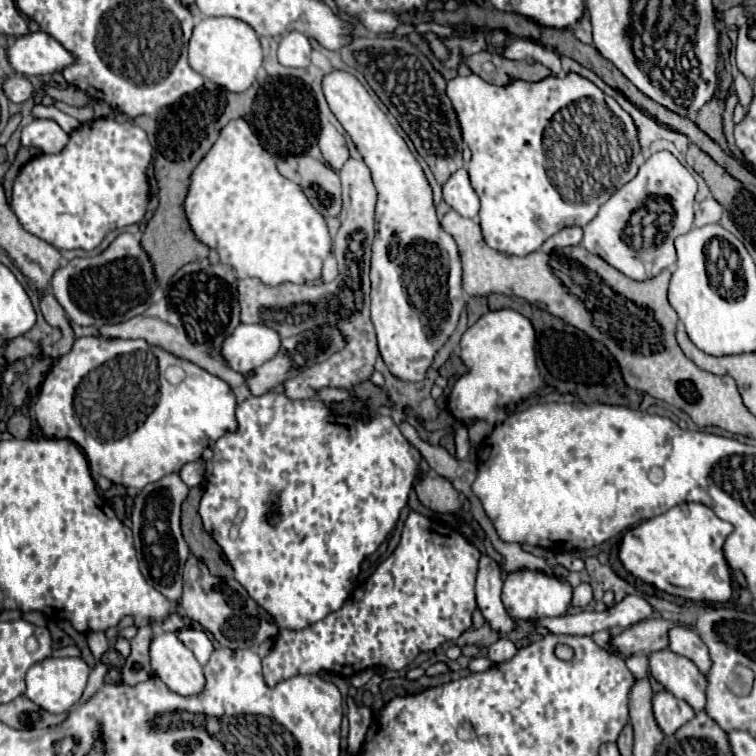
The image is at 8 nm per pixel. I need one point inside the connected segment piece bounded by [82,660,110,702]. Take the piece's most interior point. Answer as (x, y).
(96, 679)

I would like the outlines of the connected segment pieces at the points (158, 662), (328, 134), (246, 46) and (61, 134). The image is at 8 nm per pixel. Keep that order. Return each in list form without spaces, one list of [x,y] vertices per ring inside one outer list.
[[[164,632],[152,638],[150,664],[154,674],[176,694],[194,696],[204,692],[204,670],[194,654],[176,638]]]
[[[332,126],[322,128],[318,144],[320,144],[320,150],[322,150],[324,160],[326,160],[336,172],[338,172],[338,170],[344,166],[344,162],[350,158],[350,152],[348,152],[348,148],[346,148],[344,136],[342,136],[336,128],[332,128]]]
[[[204,18],[192,32],[188,56],[192,70],[230,92],[246,92],[262,66],[262,46],[256,32],[236,18]]]
[[[32,120],[22,128],[22,144],[40,148],[46,154],[60,152],[68,142],[68,134],[54,120]]]

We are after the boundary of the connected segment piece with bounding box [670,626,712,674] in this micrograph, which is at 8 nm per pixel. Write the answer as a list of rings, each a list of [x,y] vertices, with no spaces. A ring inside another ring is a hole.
[[[682,626],[672,628],[670,650],[686,656],[688,660],[692,660],[702,674],[708,674],[708,670],[712,668],[712,658],[710,658],[708,646],[702,642],[702,638],[698,634],[694,634],[688,628],[682,628]]]

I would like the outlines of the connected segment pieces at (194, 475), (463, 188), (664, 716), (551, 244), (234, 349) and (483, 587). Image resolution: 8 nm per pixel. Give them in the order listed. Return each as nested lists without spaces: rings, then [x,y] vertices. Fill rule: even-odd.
[[[198,460],[198,462],[188,462],[186,466],[182,466],[180,478],[188,488],[202,484],[204,482],[204,462]]]
[[[462,168],[460,172],[454,172],[450,180],[442,186],[444,188],[444,202],[452,206],[458,214],[466,218],[476,218],[480,212],[480,200],[478,194],[474,192],[468,172]]]
[[[662,690],[654,696],[652,710],[654,710],[654,718],[660,726],[660,730],[666,736],[672,736],[678,728],[682,728],[684,724],[688,724],[694,718],[694,710],[684,700],[672,696],[666,690]]]
[[[564,228],[558,234],[550,236],[544,244],[542,244],[542,252],[550,252],[554,248],[564,248],[564,246],[578,246],[582,240],[582,230],[580,228]]]
[[[240,324],[224,342],[222,354],[236,372],[250,372],[280,352],[280,334],[266,324]]]
[[[480,556],[478,576],[476,576],[476,600],[478,608],[482,610],[484,618],[490,622],[490,626],[498,632],[510,632],[514,628],[514,622],[504,610],[504,604],[500,600],[502,592],[502,578],[500,578],[500,566],[488,556]]]

